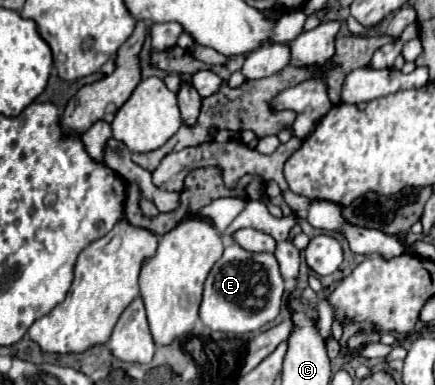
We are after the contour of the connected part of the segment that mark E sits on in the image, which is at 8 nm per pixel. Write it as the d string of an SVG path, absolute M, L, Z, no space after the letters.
M231 242L205 280L199 318L205 326L219 332L259 332L279 314L279 308L283 304L283 292L285 282L279 274L279 264L273 254L253 254L243 250L237 242Z

